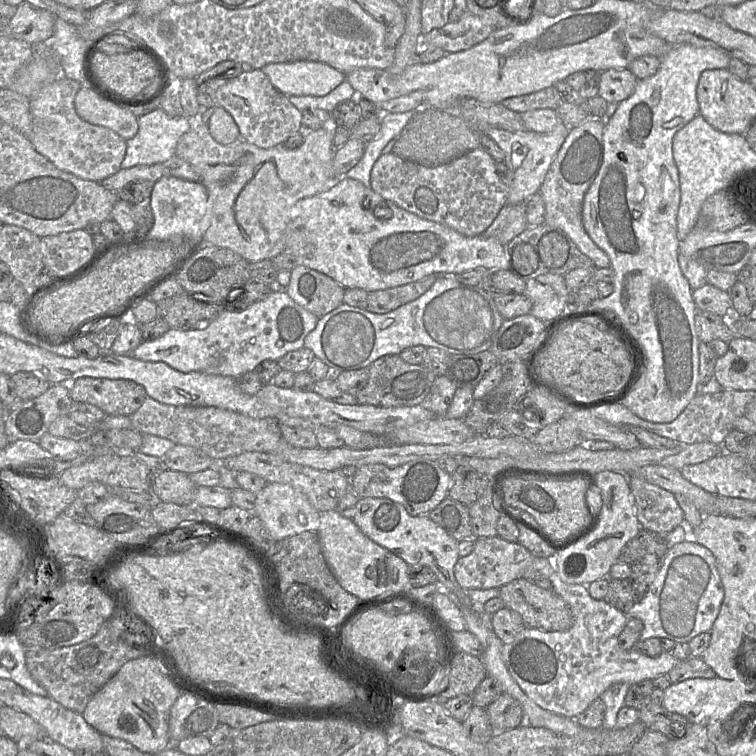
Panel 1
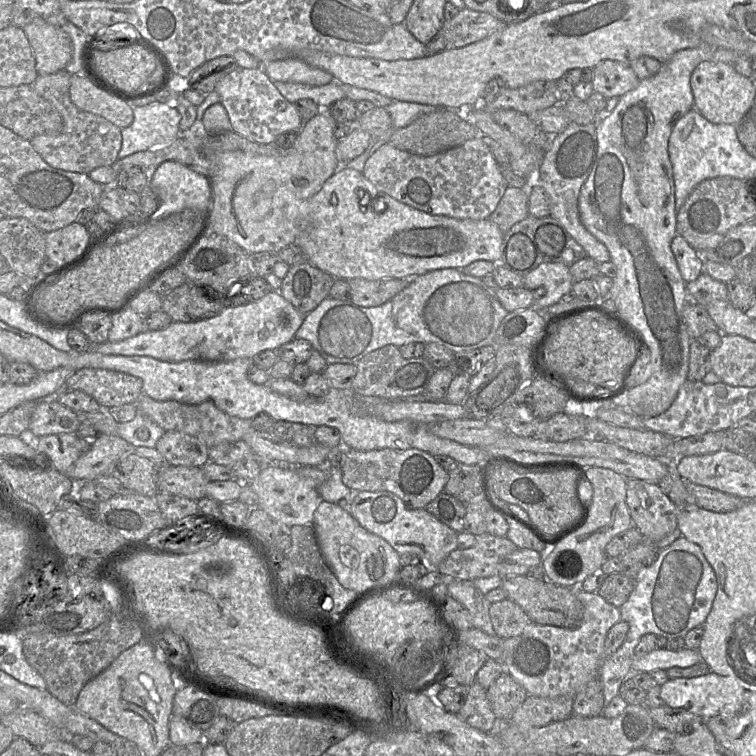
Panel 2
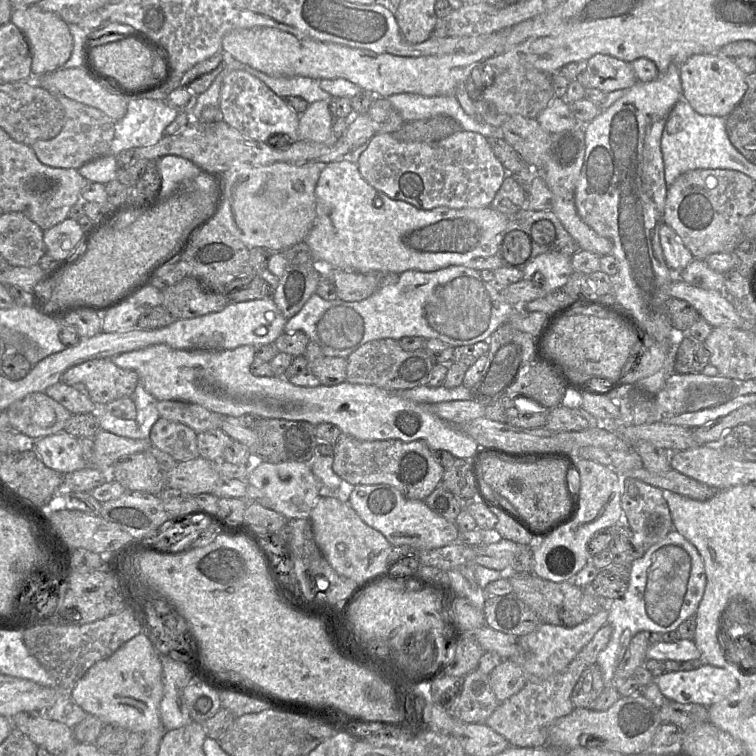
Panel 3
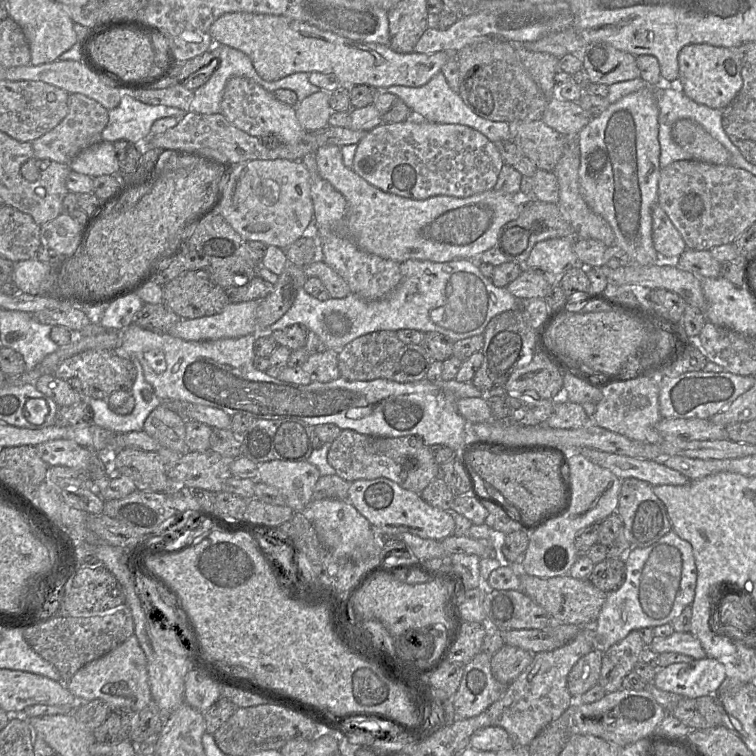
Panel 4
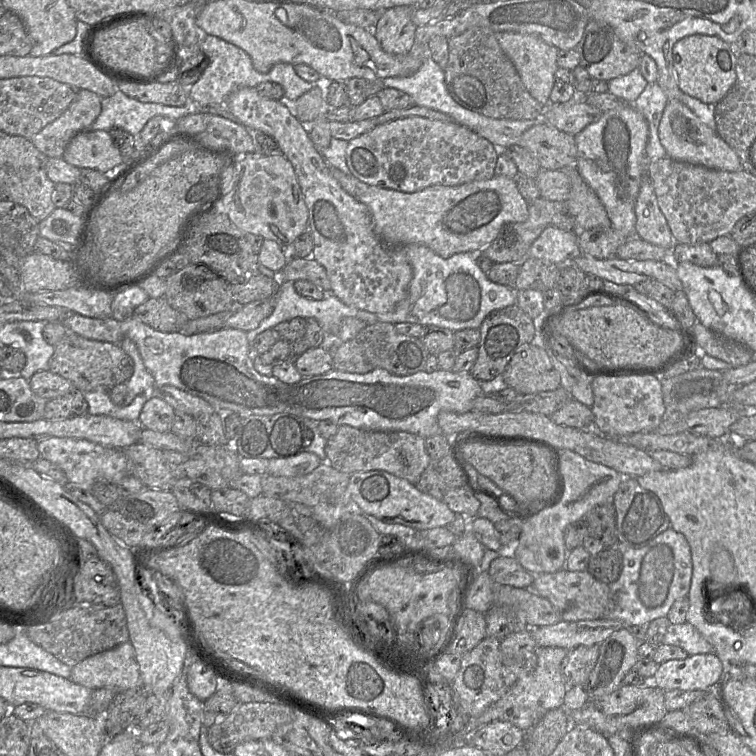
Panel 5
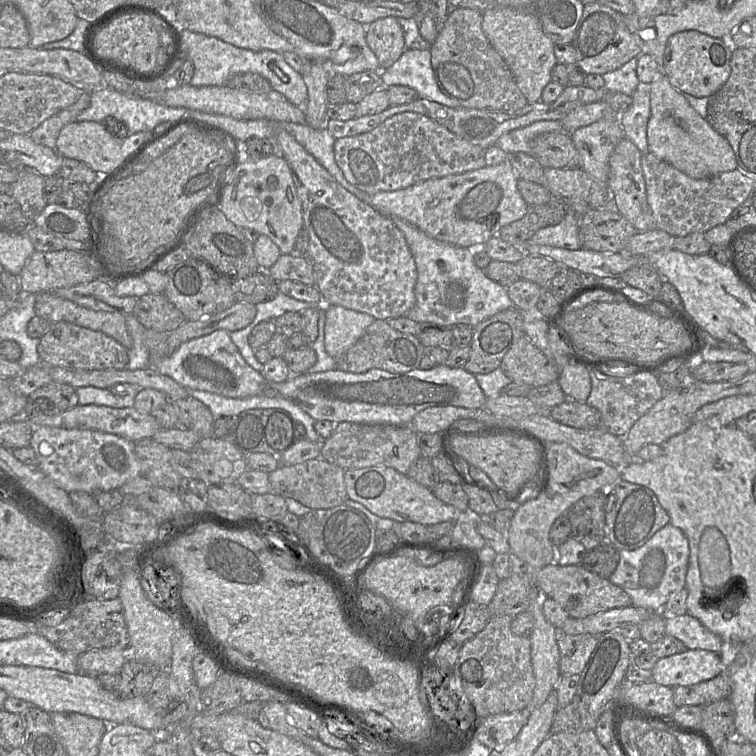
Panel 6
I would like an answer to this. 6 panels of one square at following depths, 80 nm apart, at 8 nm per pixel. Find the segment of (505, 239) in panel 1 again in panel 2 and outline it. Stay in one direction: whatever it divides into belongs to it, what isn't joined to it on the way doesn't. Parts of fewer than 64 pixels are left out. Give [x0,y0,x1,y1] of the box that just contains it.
[489,186,528,233]

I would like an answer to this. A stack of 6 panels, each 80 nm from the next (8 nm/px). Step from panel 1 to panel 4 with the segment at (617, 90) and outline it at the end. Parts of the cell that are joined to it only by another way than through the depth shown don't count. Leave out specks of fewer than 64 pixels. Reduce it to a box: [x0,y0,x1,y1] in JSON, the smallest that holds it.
[577,42,640,85]

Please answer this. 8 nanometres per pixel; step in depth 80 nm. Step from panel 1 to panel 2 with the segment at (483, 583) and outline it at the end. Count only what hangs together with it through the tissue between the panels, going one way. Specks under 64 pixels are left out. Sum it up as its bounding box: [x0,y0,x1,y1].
[438,533,518,581]

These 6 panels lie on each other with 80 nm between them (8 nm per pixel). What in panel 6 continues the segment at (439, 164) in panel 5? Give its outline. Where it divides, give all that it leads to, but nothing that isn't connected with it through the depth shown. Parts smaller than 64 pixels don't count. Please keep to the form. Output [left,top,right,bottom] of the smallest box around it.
[334,112,486,194]

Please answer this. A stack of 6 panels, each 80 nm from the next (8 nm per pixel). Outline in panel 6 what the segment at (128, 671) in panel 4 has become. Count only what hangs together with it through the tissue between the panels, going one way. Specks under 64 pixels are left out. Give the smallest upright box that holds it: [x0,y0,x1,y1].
[78,647,128,677]

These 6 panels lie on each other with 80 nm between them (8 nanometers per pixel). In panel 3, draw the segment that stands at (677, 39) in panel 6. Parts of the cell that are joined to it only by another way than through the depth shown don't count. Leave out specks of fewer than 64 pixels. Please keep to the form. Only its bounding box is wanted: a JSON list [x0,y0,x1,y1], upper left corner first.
[680,54,747,118]

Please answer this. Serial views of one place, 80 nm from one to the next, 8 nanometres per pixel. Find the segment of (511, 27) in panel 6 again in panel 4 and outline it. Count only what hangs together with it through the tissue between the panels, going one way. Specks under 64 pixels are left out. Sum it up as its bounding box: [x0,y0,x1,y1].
[511,42,559,99]

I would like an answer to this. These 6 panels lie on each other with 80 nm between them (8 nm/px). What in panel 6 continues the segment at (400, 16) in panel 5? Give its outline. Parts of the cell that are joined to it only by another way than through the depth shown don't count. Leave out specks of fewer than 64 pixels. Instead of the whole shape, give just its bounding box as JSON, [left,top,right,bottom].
[366,16,407,70]

